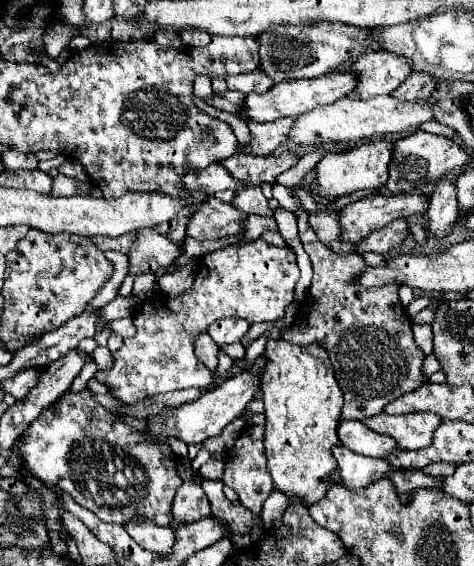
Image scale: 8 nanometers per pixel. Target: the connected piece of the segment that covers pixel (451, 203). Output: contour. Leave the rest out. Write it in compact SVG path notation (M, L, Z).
M442 177L442 181L436 181L434 191L430 195L430 229L436 237L446 235L456 219L458 219L458 199L456 199L456 183L448 177Z

